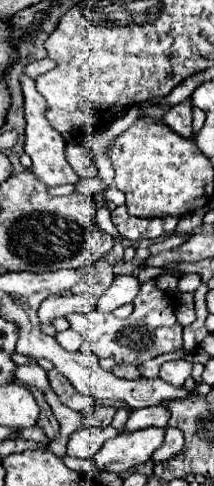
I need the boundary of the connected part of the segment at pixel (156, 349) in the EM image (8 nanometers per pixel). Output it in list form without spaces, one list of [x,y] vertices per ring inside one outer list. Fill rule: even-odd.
[[[148,280],[140,284],[138,296],[134,298],[134,312],[124,320],[98,310],[90,314],[70,314],[66,320],[70,322],[70,328],[84,338],[80,352],[90,352],[96,358],[112,358],[116,364],[128,362],[140,366],[154,356],[182,348],[182,326],[174,316],[172,304],[174,300],[156,286],[156,280]]]

